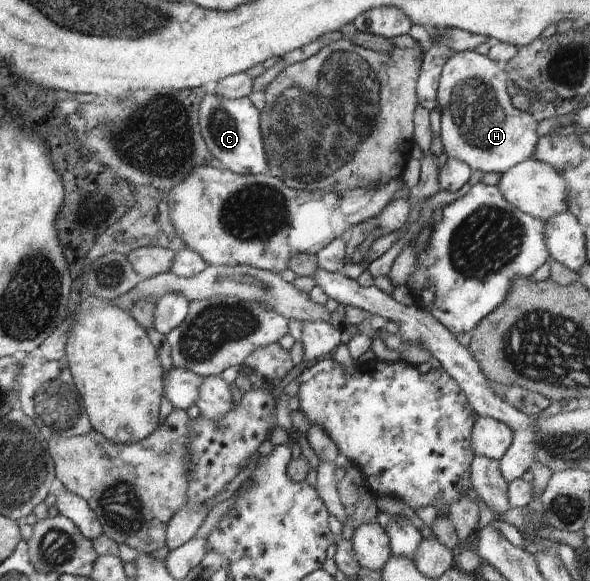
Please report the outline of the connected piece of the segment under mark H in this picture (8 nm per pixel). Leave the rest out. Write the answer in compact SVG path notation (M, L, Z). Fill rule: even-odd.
M474 50L452 53L444 63L437 88L441 116L440 139L449 159L466 163L482 173L505 173L533 157L538 139L538 122L519 111L507 93L510 86L502 66Z

